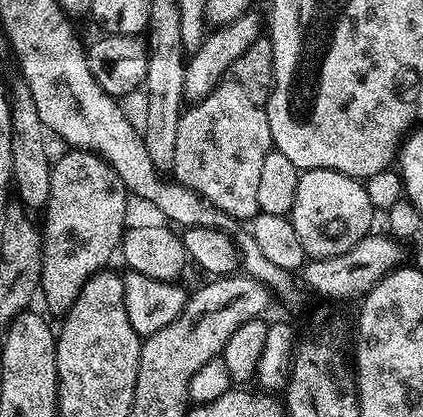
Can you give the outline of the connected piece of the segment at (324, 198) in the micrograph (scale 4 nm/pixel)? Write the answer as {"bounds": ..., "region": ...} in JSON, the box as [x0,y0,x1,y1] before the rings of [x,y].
{"bounds":[289,168,373,260],"region":[[[308,168],[297,182],[297,198],[293,202],[289,219],[301,246],[308,257],[320,260],[345,250],[353,250],[361,238],[372,231],[371,215],[373,209],[364,181],[346,176],[337,170]]]}

